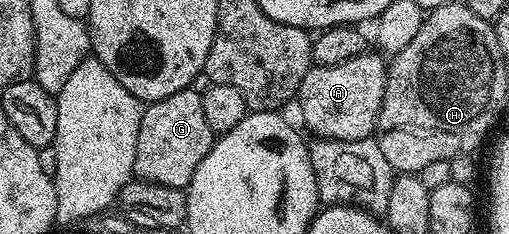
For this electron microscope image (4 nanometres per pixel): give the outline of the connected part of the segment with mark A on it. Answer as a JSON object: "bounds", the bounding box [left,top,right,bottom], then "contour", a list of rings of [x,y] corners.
{"bounds":[295,51,387,141],"contour":[[[366,51],[338,65],[313,65],[297,88],[295,98],[296,104],[301,104],[302,123],[317,139],[358,141],[373,137],[387,77],[386,58],[377,51]]]}

